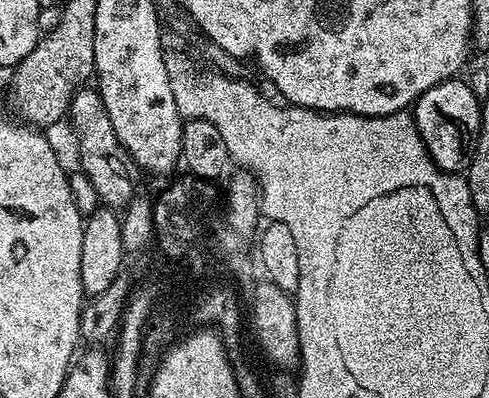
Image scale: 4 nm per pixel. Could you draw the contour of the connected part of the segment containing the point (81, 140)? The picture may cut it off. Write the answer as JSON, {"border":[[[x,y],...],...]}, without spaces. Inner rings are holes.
{"border":[[[93,86],[78,88],[69,104],[67,120],[73,123],[74,130],[81,135],[77,140],[77,156],[81,159],[79,168],[87,174],[87,178],[91,178],[91,186],[95,186],[95,194],[99,194],[101,204],[114,210],[124,209],[139,192],[129,177],[129,168],[134,167],[134,162],[123,142],[115,138],[115,126],[111,126],[111,118],[107,118],[100,91]]]}

